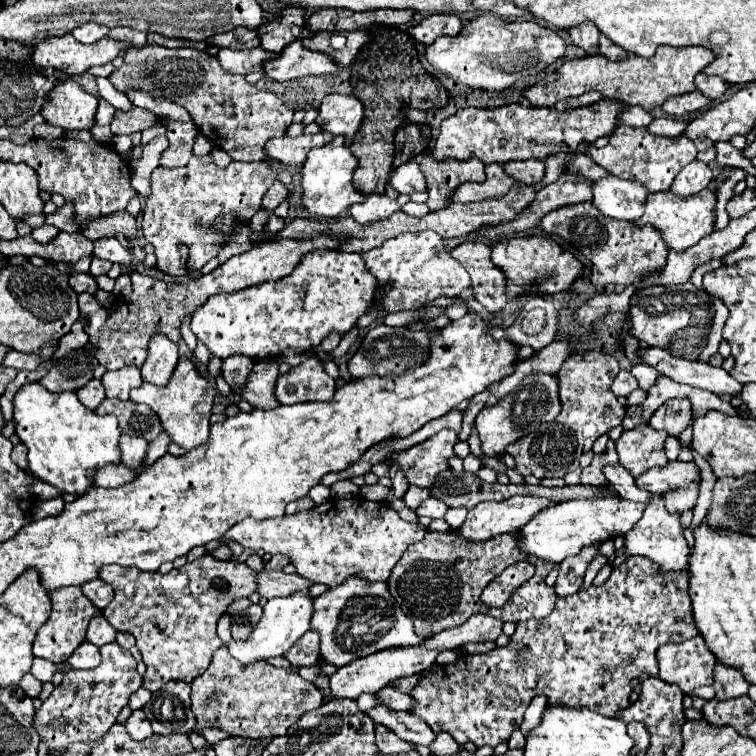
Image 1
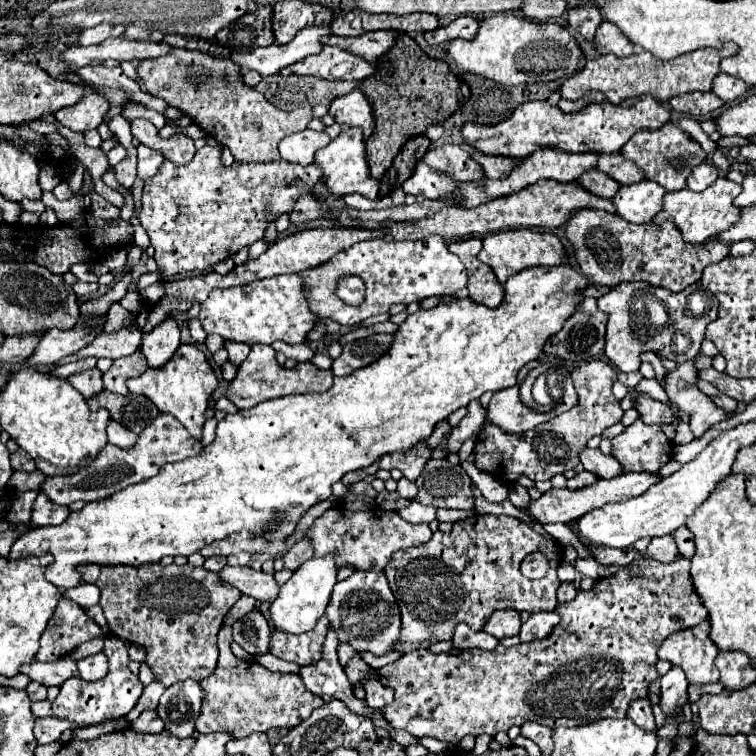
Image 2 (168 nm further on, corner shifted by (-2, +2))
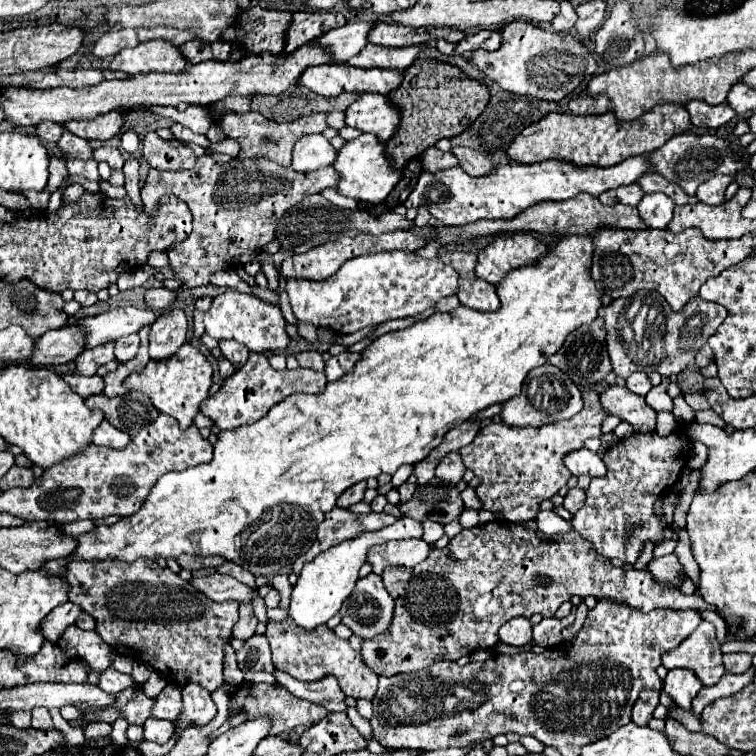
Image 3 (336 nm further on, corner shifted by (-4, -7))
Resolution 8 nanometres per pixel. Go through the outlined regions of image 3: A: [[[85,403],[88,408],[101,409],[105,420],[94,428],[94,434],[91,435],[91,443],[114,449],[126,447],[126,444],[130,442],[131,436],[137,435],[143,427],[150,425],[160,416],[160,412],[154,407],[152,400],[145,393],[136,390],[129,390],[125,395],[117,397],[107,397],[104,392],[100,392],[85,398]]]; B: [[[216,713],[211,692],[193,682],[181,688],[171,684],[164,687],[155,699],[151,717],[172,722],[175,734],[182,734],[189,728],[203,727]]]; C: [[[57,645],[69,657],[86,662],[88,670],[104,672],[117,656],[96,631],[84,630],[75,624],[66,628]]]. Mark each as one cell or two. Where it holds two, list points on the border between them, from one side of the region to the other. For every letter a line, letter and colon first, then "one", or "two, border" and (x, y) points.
A: two, border (105, 420), (118, 428), (130, 436)
B: two, border (181, 688), (182, 710), (180, 716), (173, 723)
C: one

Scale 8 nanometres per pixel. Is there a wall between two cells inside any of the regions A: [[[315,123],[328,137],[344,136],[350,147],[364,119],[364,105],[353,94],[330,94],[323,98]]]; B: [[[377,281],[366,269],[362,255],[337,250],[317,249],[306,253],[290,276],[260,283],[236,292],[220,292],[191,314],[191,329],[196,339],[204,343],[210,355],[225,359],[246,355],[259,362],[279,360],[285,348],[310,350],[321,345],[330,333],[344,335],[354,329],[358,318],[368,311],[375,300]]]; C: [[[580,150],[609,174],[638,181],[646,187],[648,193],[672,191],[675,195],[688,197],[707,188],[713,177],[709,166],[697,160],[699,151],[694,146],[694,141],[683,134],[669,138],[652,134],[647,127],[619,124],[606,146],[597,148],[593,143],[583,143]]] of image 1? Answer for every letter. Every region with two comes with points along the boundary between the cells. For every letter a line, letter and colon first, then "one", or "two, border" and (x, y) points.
A: one
B: one
C: two, border (696, 160), (690, 161), (675, 176), (669, 188), (670, 190)

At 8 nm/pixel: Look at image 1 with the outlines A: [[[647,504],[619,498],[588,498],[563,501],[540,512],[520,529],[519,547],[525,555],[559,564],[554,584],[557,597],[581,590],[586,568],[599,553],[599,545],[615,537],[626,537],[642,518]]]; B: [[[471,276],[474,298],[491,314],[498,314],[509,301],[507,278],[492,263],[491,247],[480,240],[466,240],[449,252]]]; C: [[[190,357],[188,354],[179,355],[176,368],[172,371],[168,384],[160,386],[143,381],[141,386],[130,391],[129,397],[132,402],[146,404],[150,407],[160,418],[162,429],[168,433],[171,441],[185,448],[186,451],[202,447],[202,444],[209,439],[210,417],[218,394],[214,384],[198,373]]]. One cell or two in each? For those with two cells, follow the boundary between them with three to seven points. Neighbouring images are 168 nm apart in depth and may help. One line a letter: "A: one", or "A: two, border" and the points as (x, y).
A: two, border (597, 546), (592, 544), (583, 547), (575, 555), (569, 555), (560, 563)
B: one
C: one

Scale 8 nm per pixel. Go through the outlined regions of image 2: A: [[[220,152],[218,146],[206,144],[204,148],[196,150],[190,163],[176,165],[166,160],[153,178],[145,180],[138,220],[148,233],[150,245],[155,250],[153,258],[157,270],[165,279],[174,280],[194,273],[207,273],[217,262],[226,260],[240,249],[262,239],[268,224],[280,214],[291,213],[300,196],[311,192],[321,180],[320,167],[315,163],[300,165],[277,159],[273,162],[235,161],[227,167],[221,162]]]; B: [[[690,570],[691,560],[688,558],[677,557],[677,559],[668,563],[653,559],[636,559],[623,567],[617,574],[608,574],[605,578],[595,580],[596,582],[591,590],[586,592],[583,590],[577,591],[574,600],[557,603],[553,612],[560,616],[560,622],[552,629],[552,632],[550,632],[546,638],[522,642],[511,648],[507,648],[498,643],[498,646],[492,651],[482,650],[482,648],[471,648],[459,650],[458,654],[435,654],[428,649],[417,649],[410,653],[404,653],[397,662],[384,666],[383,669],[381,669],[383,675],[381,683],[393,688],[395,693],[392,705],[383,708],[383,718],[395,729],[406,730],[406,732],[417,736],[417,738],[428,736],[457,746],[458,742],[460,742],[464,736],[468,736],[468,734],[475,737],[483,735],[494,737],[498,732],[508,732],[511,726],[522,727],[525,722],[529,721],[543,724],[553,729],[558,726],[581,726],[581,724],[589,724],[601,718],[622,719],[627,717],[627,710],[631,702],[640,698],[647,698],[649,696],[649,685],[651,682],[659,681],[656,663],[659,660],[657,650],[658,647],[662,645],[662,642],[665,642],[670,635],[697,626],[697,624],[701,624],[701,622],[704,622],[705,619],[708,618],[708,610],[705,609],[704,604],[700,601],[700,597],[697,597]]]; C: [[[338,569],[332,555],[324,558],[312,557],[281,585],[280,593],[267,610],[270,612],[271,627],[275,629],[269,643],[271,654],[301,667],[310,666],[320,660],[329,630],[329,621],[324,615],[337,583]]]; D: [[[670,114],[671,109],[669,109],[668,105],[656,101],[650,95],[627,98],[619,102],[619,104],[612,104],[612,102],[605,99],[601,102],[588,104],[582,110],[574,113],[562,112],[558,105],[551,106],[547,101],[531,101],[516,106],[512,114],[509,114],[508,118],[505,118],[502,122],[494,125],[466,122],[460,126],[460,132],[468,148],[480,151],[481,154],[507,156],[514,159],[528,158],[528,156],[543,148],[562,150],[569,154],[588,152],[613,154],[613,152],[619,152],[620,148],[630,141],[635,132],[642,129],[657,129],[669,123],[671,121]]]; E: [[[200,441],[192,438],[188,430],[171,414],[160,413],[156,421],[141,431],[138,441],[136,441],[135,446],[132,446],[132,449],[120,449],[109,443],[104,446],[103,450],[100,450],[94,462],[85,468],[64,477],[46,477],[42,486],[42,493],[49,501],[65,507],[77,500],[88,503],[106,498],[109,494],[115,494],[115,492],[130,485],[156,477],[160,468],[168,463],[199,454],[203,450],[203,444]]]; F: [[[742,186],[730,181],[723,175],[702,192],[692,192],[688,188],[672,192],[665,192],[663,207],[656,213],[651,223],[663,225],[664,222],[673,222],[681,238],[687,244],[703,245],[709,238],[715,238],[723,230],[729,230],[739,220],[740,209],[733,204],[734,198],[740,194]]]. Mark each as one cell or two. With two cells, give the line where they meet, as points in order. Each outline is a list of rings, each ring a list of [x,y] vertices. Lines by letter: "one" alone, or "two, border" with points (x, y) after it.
A: one
B: one
C: two, border (323, 616), (312, 629), (304, 633), (293, 634), (275, 631)
D: one
E: one
F: one

